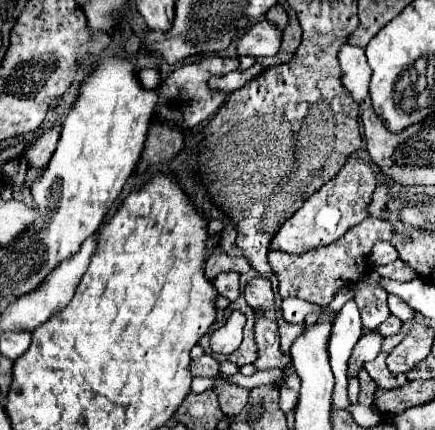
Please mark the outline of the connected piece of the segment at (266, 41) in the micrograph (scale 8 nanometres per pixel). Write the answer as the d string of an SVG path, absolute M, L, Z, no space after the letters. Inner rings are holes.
M268 21L256 23L250 31L236 39L236 53L250 57L270 57L278 53L282 31Z

